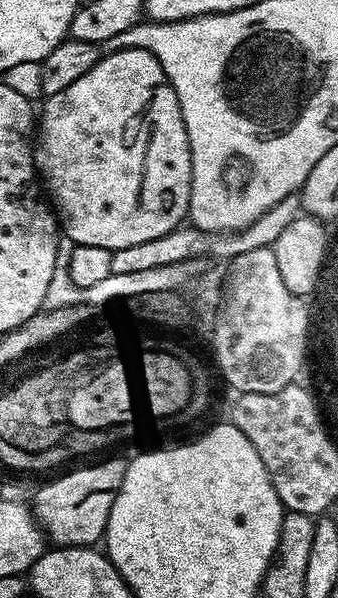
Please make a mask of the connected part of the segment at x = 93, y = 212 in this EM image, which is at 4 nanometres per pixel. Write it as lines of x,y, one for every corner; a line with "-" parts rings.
120,48
114,50
114,54
106,53
101,61
95,64
95,68
87,72
87,76
79,76
79,80
63,88
63,92
50,94
44,99
45,111
42,114
40,111
39,114
39,129
35,134
33,160
40,181
59,215
59,226
64,237
79,246
94,246
100,250
123,252
132,245
144,244
165,233
171,233
186,221
189,213
189,189
193,179
193,169
191,168
191,148
187,140
187,128
183,124
183,112
179,108
175,88
167,80
167,72
163,72
159,60
155,60
151,52

